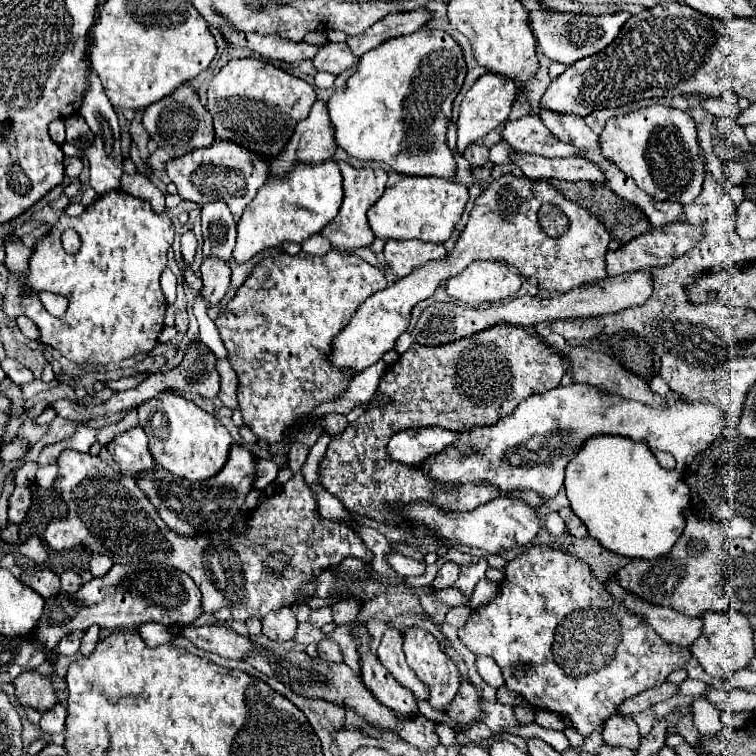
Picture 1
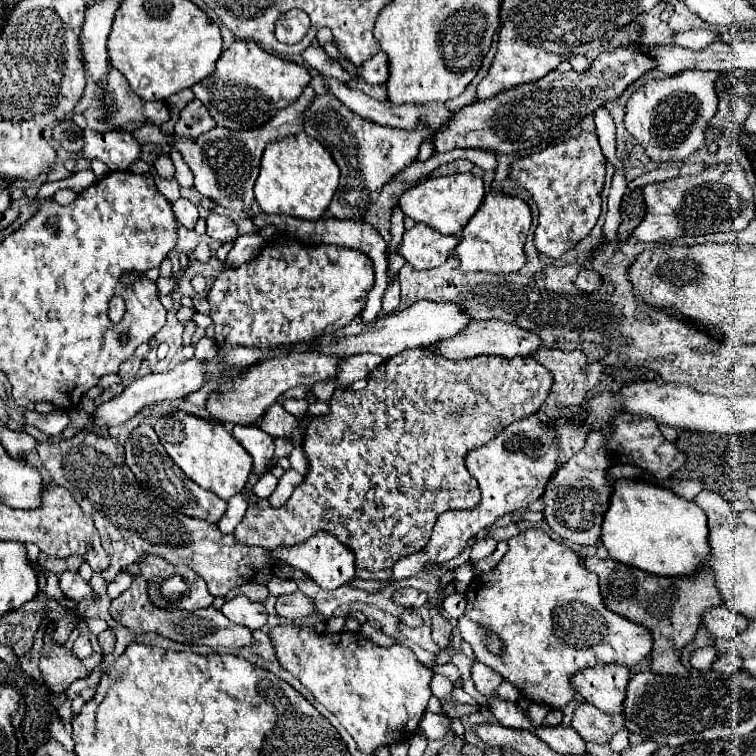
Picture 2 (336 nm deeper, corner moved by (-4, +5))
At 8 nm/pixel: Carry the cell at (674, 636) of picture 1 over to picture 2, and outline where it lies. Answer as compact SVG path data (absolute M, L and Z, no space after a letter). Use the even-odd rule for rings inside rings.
M716 607L702 615L706 629L718 639L734 639L748 627L748 617L742 613L734 613L728 607Z

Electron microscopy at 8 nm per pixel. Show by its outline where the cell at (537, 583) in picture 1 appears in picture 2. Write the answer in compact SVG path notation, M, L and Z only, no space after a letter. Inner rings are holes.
M528 529L508 539L508 553L488 573L476 575L466 591L468 607L458 619L458 633L470 643L476 661L484 663L492 671L510 681L526 699L544 703L550 709L564 709L572 701L576 691L570 687L570 675L582 667L594 663L622 663L628 667L638 665L652 647L650 633L638 623L626 623L620 615L606 611L600 591L598 575L586 571L580 563L580 555L570 547L554 541L542 529ZM486 633L498 635L502 641L502 653L496 655L486 647Z

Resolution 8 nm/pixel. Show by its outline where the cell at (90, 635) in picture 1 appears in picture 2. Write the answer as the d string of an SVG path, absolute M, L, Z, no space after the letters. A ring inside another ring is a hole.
M106 629L106 631L102 631L102 633L98 635L98 643L100 643L100 647L102 647L102 653L104 653L104 655L108 655L108 653L112 653L112 651L114 651L116 637L114 637L114 633L112 633L110 629Z

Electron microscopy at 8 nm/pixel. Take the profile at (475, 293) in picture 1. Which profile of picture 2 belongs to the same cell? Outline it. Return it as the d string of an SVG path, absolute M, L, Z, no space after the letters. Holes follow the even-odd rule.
M504 191L486 193L480 209L462 229L456 253L460 257L460 269L468 271L488 271L488 273L516 273L526 263L524 241L532 225L532 213L524 199L506 195Z

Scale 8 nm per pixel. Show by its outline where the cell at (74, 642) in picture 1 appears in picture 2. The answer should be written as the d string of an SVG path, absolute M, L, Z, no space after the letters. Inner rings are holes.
M80 635L76 641L74 641L74 653L80 657L80 659L86 659L92 655L92 645L90 645L90 639L86 635Z

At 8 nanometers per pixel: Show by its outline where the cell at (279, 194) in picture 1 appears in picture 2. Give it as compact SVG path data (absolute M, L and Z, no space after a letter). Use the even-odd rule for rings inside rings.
M304 131L266 147L260 161L260 175L254 185L256 201L264 213L296 215L300 219L320 219L338 187L340 169L332 155Z

